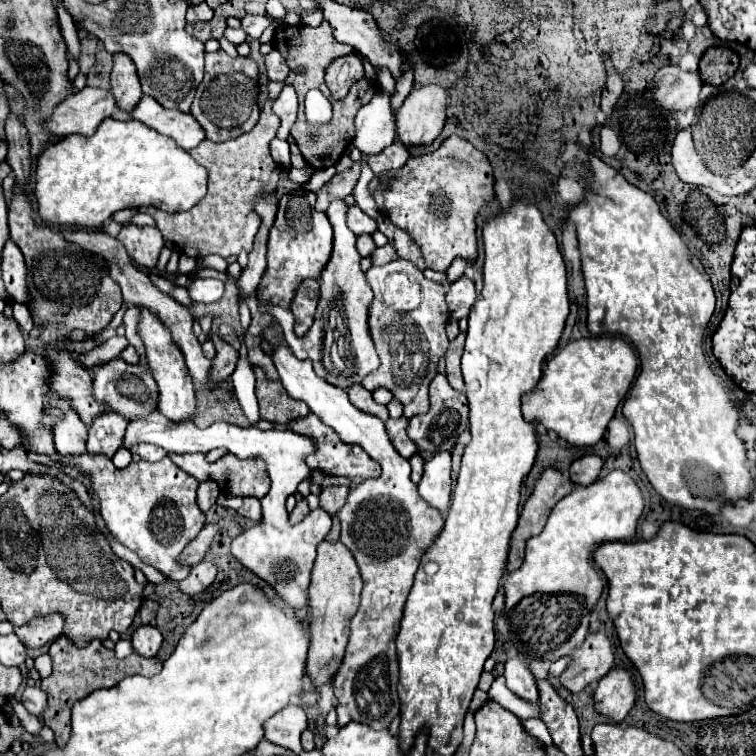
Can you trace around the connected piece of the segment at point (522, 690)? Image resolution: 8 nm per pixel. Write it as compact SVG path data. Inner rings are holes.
M515 655L505 661L505 681L507 687L517 693L519 697L527 701L539 701L539 689L537 689L537 679L531 673L527 661L521 655Z

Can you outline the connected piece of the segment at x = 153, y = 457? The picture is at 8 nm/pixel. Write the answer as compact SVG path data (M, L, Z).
M139 443L137 445L137 455L145 461L161 461L167 455L167 451L159 449L159 447L153 447L153 445L147 445L147 443Z

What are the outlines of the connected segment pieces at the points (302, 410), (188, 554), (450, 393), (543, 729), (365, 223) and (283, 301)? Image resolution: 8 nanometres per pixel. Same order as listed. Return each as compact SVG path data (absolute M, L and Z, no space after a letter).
M255 365L253 371L255 371L255 379L257 379L255 395L259 401L261 419L287 425L299 417L309 415L309 407L305 407L305 403L289 399L285 395L285 389L281 387L281 383L267 379L265 371L259 365Z
M207 523L207 525L201 529L201 533L199 533L199 535L185 547L185 551L181 553L181 563L189 565L189 567L201 563L203 557L205 557L205 553L207 553L207 549L211 547L217 531L219 531L217 523Z
M437 373L429 385L429 401L431 409L425 415L415 415L409 419L407 427L409 439L413 439L419 451L429 451L429 453L437 453L443 449L449 451L455 447L457 437L467 429L467 399L463 393L457 393L449 387L445 375Z
M525 719L521 722L525 730L545 746L553 743L548 728L541 719Z
M357 205L349 209L349 213L347 213L347 225L351 227L351 231L353 231L355 235L363 235L363 233L373 235L373 233L377 231L377 223L375 223L375 219L367 217Z
M295 189L279 199L279 209L275 225L267 243L267 271L259 283L257 297L271 305L289 307L293 291L303 279L319 279L321 267L329 261L329 251L333 247L333 229L325 213L315 209L315 193L305 189Z

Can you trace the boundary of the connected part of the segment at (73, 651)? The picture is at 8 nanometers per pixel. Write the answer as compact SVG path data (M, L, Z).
M63 635L63 639L57 639L57 641L51 643L49 657L53 661L53 673L47 679L41 679L41 689L49 697L43 721L45 721L47 727L51 727L55 731L57 747L65 747L67 741L69 741L69 735L71 735L71 705L73 703L81 701L91 691L113 687L115 683L119 683L121 679L125 679L131 673L151 677L151 675L159 673L161 667L163 667L163 663L157 657L145 659L139 653L131 653L125 659L117 659L115 653L111 649L103 647L103 643L99 639L93 639L93 643L89 647L79 649L65 635Z

